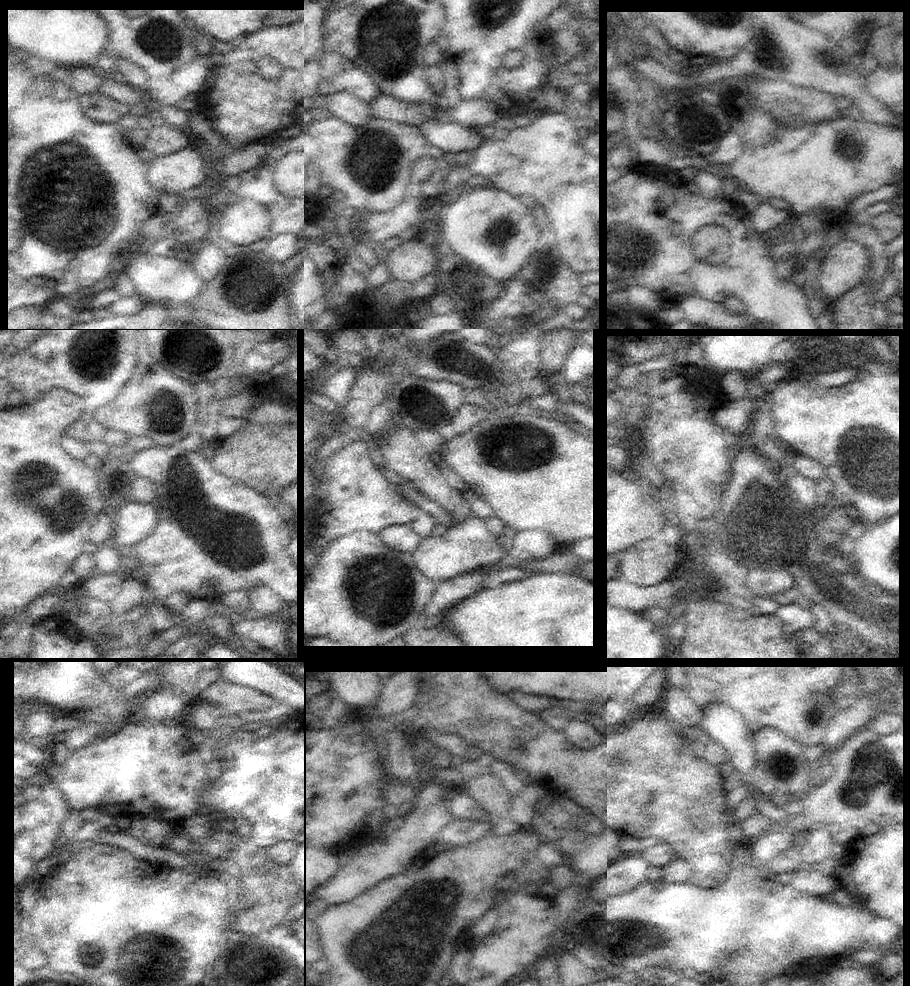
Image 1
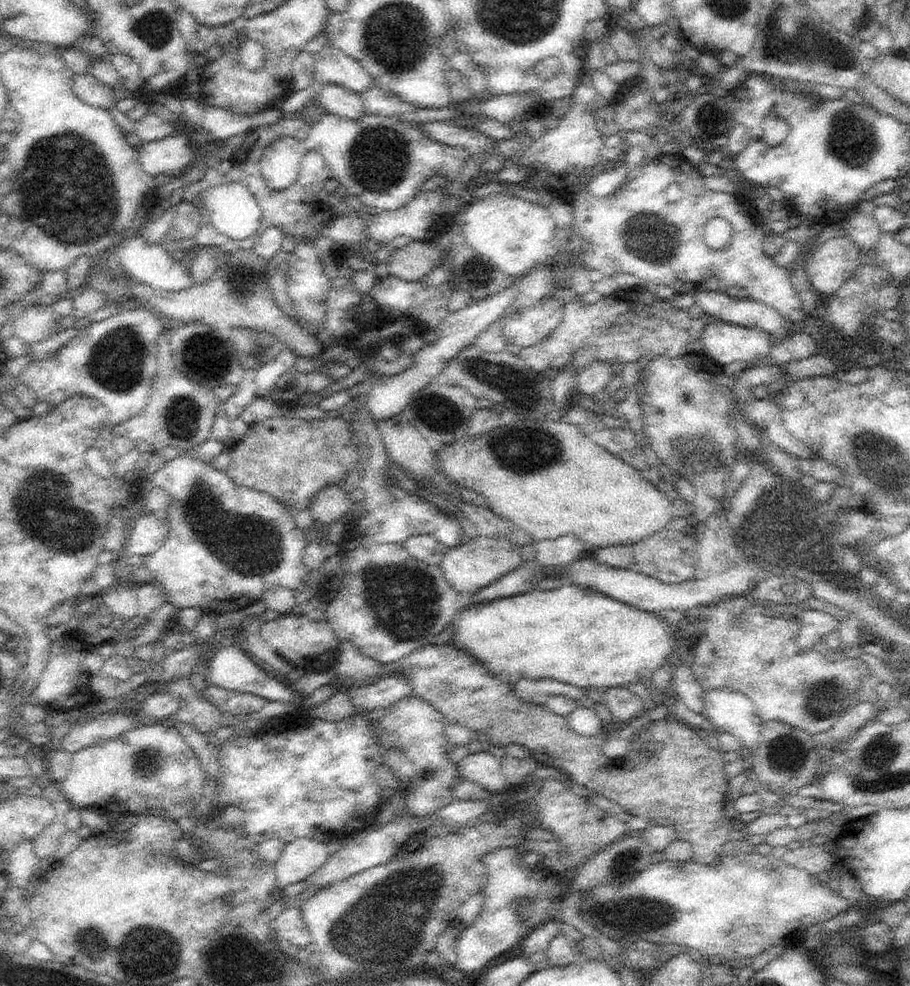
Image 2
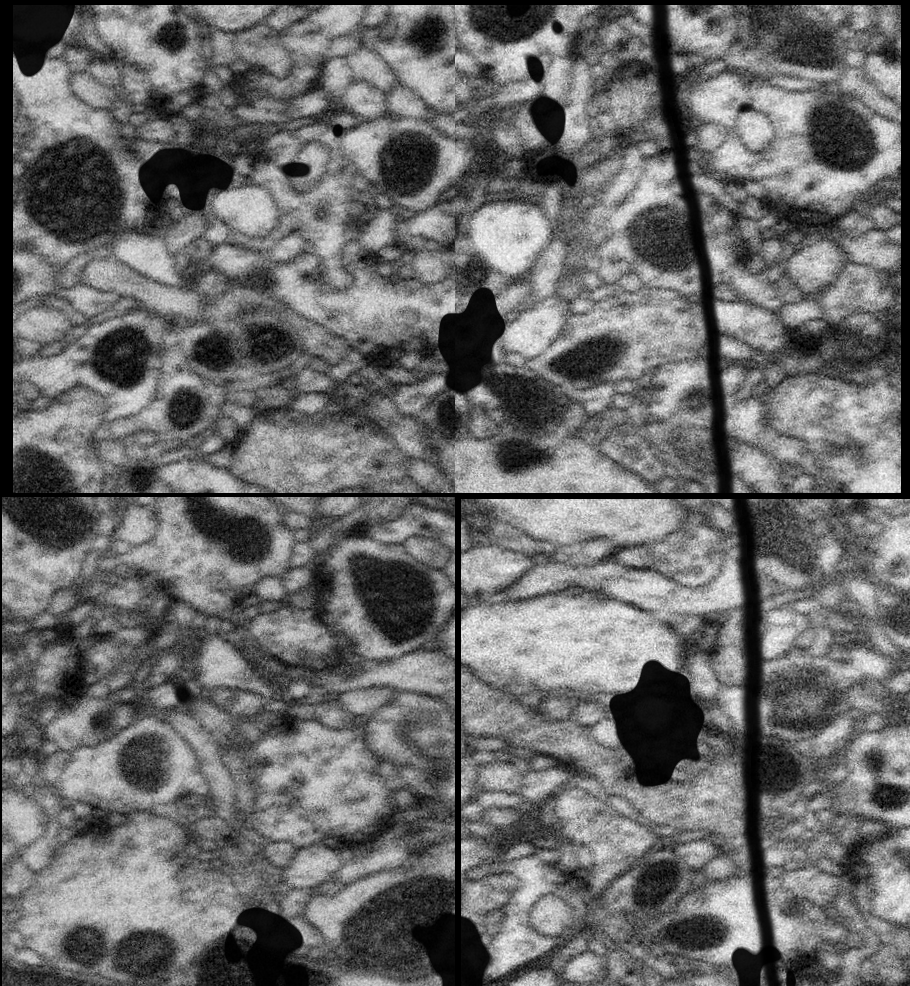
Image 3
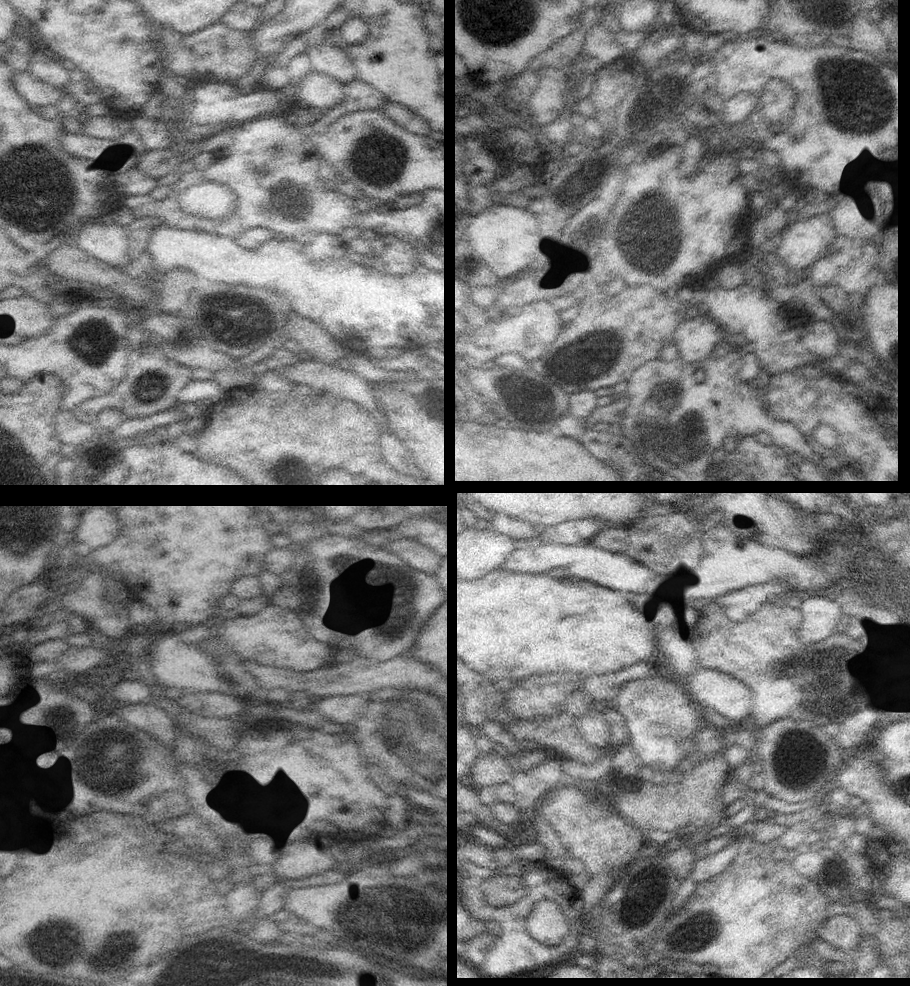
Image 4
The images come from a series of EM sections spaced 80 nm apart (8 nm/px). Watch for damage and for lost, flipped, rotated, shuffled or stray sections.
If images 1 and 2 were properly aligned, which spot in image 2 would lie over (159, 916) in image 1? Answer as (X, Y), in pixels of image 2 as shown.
(154, 911)

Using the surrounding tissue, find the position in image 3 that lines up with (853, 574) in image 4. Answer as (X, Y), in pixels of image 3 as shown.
(827, 585)

